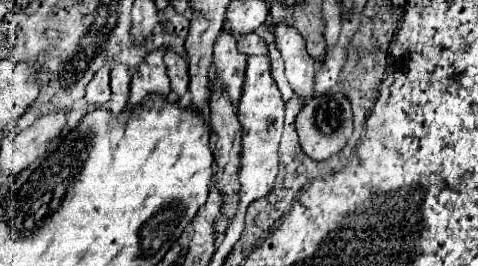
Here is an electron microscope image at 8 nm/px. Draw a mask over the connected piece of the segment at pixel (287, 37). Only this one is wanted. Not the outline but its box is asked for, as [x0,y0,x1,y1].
[274,28,314,102]

